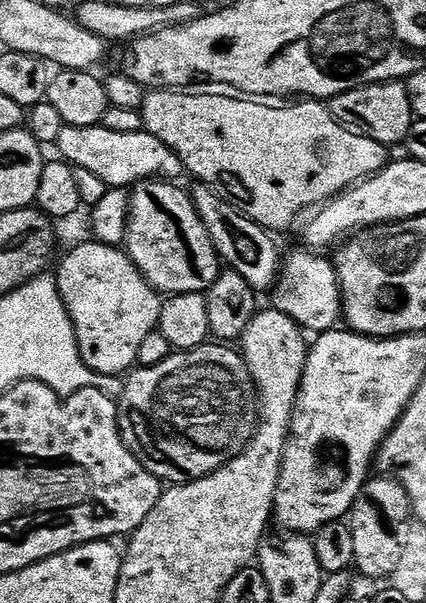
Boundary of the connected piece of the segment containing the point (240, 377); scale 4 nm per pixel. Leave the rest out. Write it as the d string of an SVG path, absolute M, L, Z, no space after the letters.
M205 342L200 347L191 349L190 355L187 351L176 350L162 362L158 362L158 366L154 366L153 368L137 367L135 370L127 373L124 380L124 392L118 397L120 433L126 442L126 446L139 458L142 466L146 466L146 470L150 470L150 474L157 476L160 481L175 486L177 484L187 484L189 480L201 480L203 476L208 476L214 470L218 470L222 465L227 464L230 454L241 452L249 440L252 439L252 435L255 434L258 423L258 393L256 383L252 381L252 375L243 355L237 349L235 352L232 348L235 347L225 346L220 342Z

